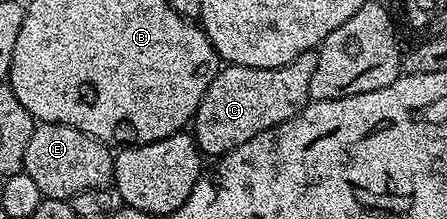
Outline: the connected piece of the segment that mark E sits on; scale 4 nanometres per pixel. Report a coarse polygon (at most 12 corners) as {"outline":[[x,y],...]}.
{"outline":[[36,124],[23,172],[49,199],[112,184],[112,146]]}

